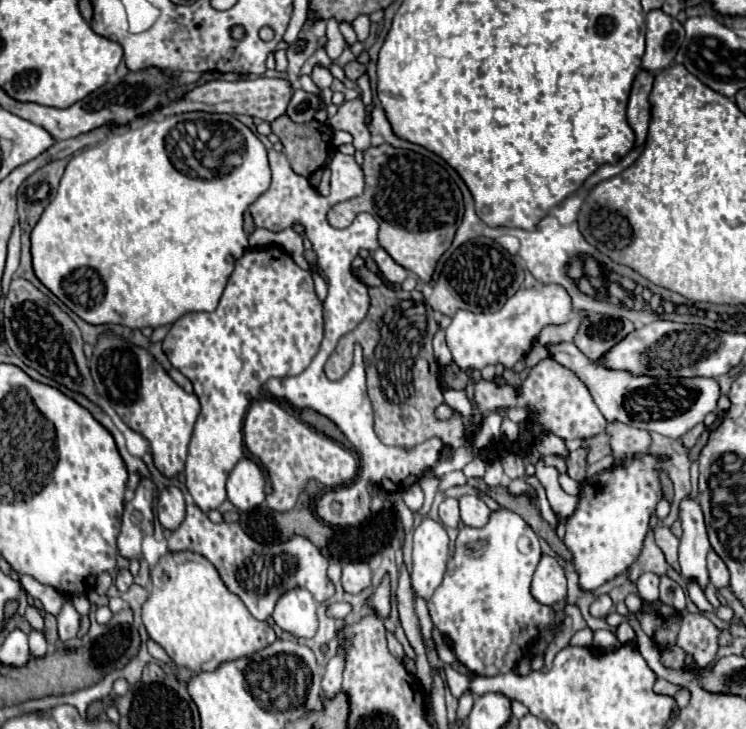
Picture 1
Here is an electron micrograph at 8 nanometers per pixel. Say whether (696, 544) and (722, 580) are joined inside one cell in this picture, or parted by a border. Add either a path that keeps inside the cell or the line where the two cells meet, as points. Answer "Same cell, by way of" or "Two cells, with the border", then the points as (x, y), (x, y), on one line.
Two cells, with the border (710, 583), (706, 559), (708, 553), (712, 549)

